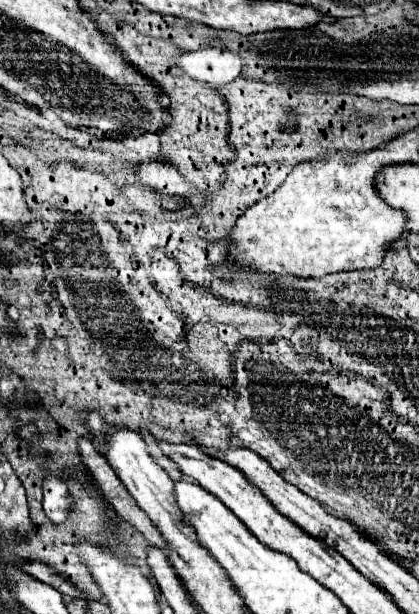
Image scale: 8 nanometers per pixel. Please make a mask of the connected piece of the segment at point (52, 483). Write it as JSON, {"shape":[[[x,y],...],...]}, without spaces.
{"shape":[[[48,475],[44,479],[44,511],[46,517],[54,523],[62,523],[68,519],[70,509],[70,495],[68,495],[68,481],[62,477]]]}

